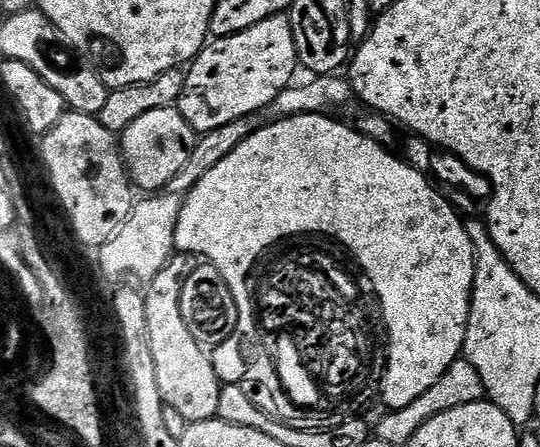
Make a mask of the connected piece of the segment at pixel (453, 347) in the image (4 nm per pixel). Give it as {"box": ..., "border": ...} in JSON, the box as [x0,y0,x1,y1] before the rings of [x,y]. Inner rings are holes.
{"box":[175,112,475,411],"border":[[[324,112],[299,114],[265,123],[261,129],[239,143],[222,162],[207,171],[203,179],[195,183],[193,189],[184,195],[181,202],[179,223],[175,227],[175,249],[177,253],[193,253],[208,262],[212,268],[219,270],[227,287],[231,287],[231,295],[235,295],[235,307],[247,311],[251,307],[249,293],[243,286],[245,282],[243,275],[249,273],[249,268],[255,267],[258,251],[265,249],[265,244],[271,243],[274,235],[281,237],[281,233],[293,233],[293,229],[329,229],[329,233],[337,233],[337,237],[341,237],[345,245],[353,245],[353,249],[357,249],[357,257],[361,257],[369,273],[373,273],[377,298],[381,300],[381,310],[387,319],[387,387],[382,388],[379,401],[382,406],[386,405],[384,407],[386,410],[392,411],[407,407],[407,403],[415,403],[415,399],[419,399],[423,391],[430,389],[434,383],[439,383],[439,375],[443,375],[443,371],[447,371],[451,363],[458,361],[465,347],[469,308],[473,298],[475,255],[473,244],[465,230],[463,217],[460,217],[449,204],[451,204],[450,198],[420,168],[400,156],[397,158],[395,154],[388,153],[379,142],[356,133],[351,126],[344,125],[341,121],[332,121]]]}

